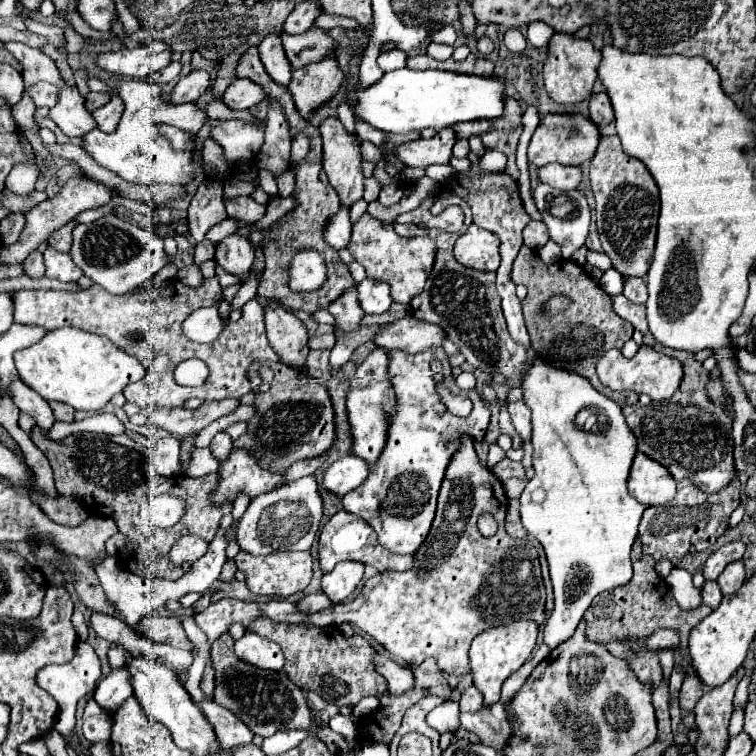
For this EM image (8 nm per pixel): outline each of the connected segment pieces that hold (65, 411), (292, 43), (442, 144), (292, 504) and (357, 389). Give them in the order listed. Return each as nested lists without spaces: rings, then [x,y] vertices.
[[[50,403],[50,407],[52,407],[58,421],[68,421],[68,423],[74,421],[74,409],[72,407],[68,407],[64,403]]]
[[[312,25],[306,33],[300,35],[282,35],[284,51],[294,69],[318,63],[338,51],[338,41],[328,35],[328,31]]]
[[[446,127],[432,139],[416,139],[394,147],[394,155],[406,167],[428,167],[432,163],[448,163],[454,143],[456,135]]]
[[[310,475],[252,499],[246,513],[236,521],[234,539],[242,551],[252,555],[268,555],[276,551],[306,551],[314,541],[320,519],[322,497],[318,493],[314,475]]]
[[[374,349],[366,361],[356,369],[350,389],[346,395],[346,413],[348,413],[348,423],[350,423],[350,433],[352,433],[352,455],[360,457],[368,465],[374,465],[376,459],[380,457],[380,451],[384,449],[386,443],[386,433],[388,433],[388,419],[394,407],[394,391],[392,385],[388,383],[388,357],[384,349]]]

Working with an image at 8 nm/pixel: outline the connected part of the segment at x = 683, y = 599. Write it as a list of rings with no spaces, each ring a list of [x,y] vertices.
[[[674,567],[666,577],[666,583],[682,609],[696,609],[702,603],[702,591],[692,585],[692,575],[680,567]]]

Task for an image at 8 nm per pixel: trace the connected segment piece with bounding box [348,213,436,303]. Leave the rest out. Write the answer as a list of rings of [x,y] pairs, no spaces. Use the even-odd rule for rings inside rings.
[[[364,213],[360,217],[360,221],[352,227],[352,239],[350,239],[348,251],[366,269],[368,277],[386,281],[392,287],[394,301],[410,303],[416,295],[420,295],[420,291],[424,289],[424,283],[434,267],[436,243],[428,237],[418,237],[418,239],[400,237],[392,225],[386,225],[378,219],[374,219],[372,215]]]

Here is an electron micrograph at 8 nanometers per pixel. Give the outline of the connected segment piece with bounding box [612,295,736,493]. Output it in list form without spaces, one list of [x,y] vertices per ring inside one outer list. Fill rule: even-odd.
[[[616,295],[616,297],[612,297],[612,301],[614,301],[614,311],[622,319],[630,321],[634,325],[634,329],[644,335],[646,347],[654,347],[656,351],[676,357],[684,367],[682,385],[670,399],[652,401],[646,407],[642,407],[640,403],[622,407],[626,423],[638,439],[638,451],[646,453],[650,459],[664,465],[670,471],[670,475],[674,477],[674,481],[688,479],[704,493],[720,491],[736,475],[736,471],[732,471],[732,419],[730,419],[726,407],[714,405],[706,393],[706,383],[710,381],[710,371],[706,371],[702,367],[702,363],[698,363],[694,359],[694,353],[668,349],[650,335],[648,323],[646,323],[645,305],[634,305],[624,295]]]

